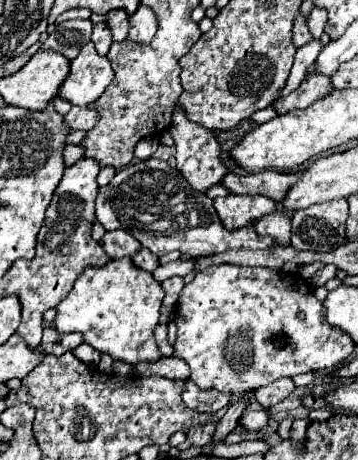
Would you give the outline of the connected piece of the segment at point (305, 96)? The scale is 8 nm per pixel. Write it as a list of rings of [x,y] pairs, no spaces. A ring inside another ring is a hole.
[[[313,75],[311,79],[305,79],[297,91],[275,101],[275,109],[279,113],[287,113],[287,111],[293,111],[293,109],[307,109],[309,105],[323,99],[331,91],[333,91],[331,79],[327,79],[323,75]]]

